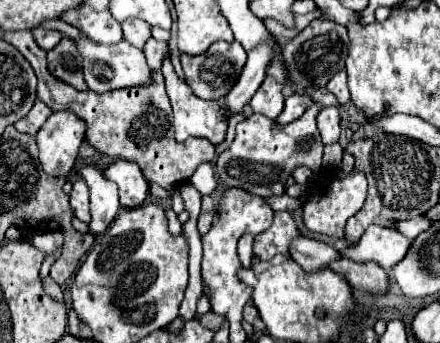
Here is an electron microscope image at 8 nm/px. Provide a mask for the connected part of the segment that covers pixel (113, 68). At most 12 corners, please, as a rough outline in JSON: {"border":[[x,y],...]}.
{"border":[[75,41],[91,91],[145,87],[145,53],[127,41]]}

